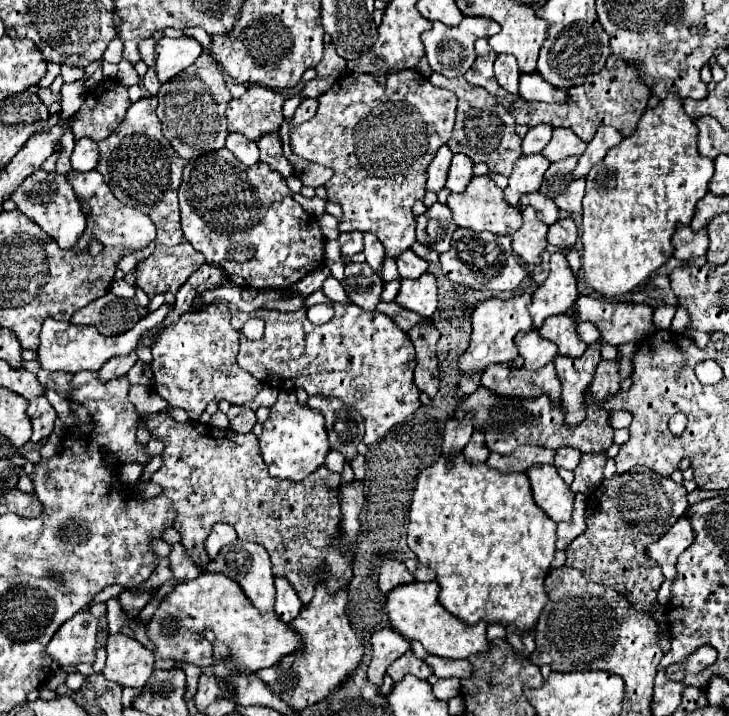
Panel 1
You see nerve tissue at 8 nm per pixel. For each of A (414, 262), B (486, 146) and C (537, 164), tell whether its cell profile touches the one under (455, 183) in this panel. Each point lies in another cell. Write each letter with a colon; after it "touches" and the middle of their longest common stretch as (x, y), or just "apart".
A: apart
B: touches (465, 155)
C: apart

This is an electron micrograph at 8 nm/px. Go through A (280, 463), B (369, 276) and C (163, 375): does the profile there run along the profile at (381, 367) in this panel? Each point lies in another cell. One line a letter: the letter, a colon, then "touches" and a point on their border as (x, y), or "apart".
A: touches (287, 389)
B: touches (360, 307)
C: touches (242, 366)

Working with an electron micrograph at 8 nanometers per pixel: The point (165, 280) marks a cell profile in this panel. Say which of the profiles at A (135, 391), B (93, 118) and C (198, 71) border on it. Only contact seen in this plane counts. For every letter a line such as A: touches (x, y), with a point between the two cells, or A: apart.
A: apart
B: touches (118, 125)
C: touches (164, 135)

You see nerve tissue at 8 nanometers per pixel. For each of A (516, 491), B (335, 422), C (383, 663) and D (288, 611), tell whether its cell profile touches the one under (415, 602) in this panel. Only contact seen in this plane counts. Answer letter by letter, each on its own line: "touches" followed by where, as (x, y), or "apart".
A: touches (450, 611)
B: apart
C: touches (400, 633)
D: apart

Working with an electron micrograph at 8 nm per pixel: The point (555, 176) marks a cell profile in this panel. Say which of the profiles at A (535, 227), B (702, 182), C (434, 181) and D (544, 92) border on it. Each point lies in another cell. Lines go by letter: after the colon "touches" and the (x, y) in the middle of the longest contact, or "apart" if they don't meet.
A: apart
B: touches (583, 197)
C: apart
D: apart

